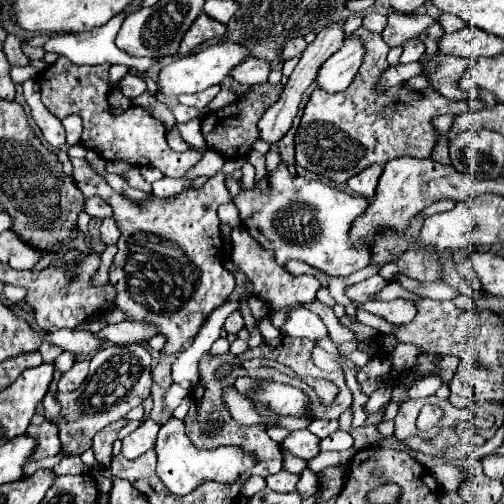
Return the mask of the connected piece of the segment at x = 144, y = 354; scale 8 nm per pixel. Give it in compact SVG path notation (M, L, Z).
M111 344L99 350L91 360L91 370L81 388L73 392L57 392L55 400L61 404L61 416L55 420L63 452L79 456L91 448L93 436L107 424L123 418L129 410L143 404L151 392L151 354L145 344Z

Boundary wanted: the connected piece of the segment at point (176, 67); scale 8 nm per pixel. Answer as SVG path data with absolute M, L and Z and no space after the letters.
M219 42L215 46L199 50L195 54L181 56L173 64L169 64L169 66L165 66L161 70L161 74L159 74L161 92L167 94L167 96L179 96L179 94L201 92L201 90L205 90L209 86L221 84L231 74L231 70L249 56L251 56L249 48L245 48L245 44L239 44L239 42Z

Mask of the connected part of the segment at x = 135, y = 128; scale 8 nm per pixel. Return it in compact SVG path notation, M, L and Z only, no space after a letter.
M59 56L55 64L45 68L37 82L41 86L41 102L51 114L59 120L71 114L81 116L83 120L83 138L81 144L87 150L97 152L105 160L123 160L133 166L155 166L165 176L179 178L183 176L199 158L201 152L173 152L165 142L165 126L153 118L141 106L129 106L123 114L113 114L109 110L109 68L111 64L99 66L77 66L67 56Z

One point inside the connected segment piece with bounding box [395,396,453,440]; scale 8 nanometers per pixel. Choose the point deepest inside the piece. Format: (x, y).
(405, 426)

